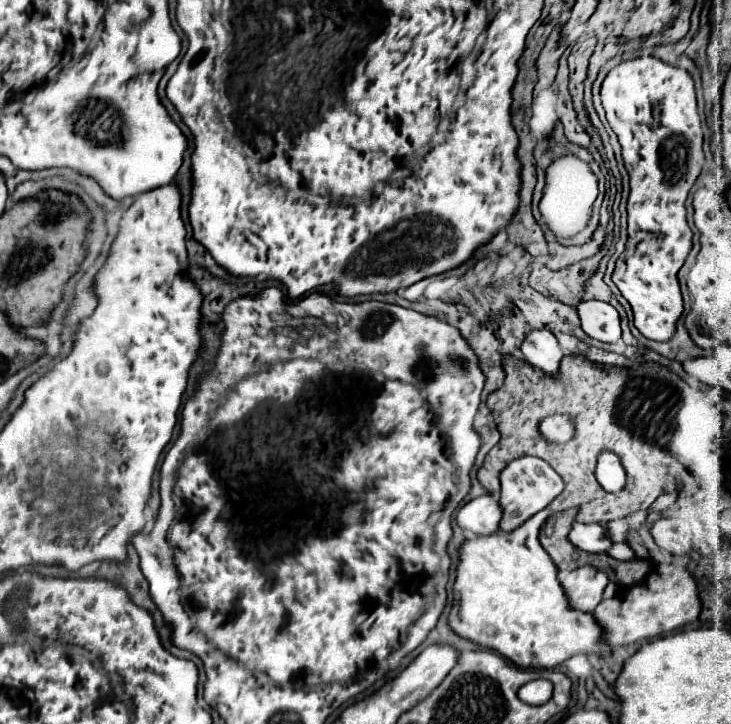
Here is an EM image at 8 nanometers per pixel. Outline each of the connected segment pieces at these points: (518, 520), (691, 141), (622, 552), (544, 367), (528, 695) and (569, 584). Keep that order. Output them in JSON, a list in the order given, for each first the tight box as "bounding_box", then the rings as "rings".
[{"bounding_box":[500,456,565,532],"rings":[[[524,456],[512,460],[502,472],[500,472],[500,484],[502,484],[502,494],[500,494],[500,506],[504,510],[504,516],[500,520],[500,530],[512,532],[518,526],[522,526],[528,518],[544,510],[562,490],[565,484],[562,478],[554,472],[554,468],[534,456]]]},{"bounding_box":[600,56,702,342],"rings":[[[654,56],[624,60],[602,80],[600,98],[608,126],[622,146],[630,176],[628,242],[616,262],[614,284],[630,302],[634,326],[648,340],[668,342],[684,312],[678,270],[692,250],[692,230],[686,222],[686,198],[702,172],[702,126],[692,76]]]},{"bounding_box":[607,542,636,561],"rings":[[[626,542],[613,544],[612,548],[607,553],[613,558],[622,561],[629,561],[636,558],[635,552]]]},{"bounding_box":[522,330,566,376],"rings":[[[532,330],[522,344],[522,354],[526,360],[540,368],[546,376],[556,376],[560,370],[560,362],[566,352],[560,348],[556,336],[548,330]]]},{"bounding_box":[518,680,552,706],"rings":[[[532,680],[520,688],[518,696],[526,704],[534,704],[534,706],[544,704],[552,696],[552,684],[548,680]]]},{"bounding_box":[564,566,608,610],"rings":[[[582,566],[572,570],[564,580],[564,592],[574,608],[594,610],[602,600],[602,590],[608,584],[608,576],[594,566]]]}]

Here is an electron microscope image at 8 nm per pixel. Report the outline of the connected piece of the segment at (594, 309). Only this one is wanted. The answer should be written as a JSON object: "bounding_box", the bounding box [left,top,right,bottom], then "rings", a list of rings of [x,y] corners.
{"bounding_box":[578,300,620,342],"rings":[[[586,300],[578,306],[578,316],[582,320],[582,330],[600,342],[620,342],[620,316],[618,312],[600,300]]]}

